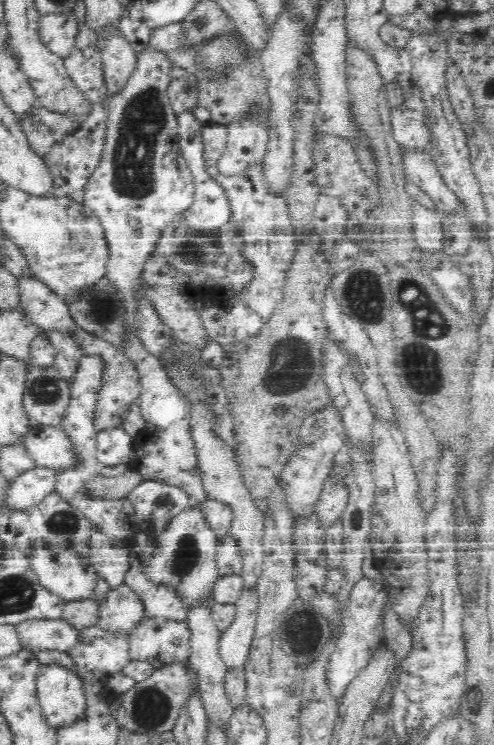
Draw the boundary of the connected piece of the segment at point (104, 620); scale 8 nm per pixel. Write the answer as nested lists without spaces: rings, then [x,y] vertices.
[[[120,583],[110,586],[98,603],[98,618],[94,629],[106,633],[127,635],[145,618],[144,607],[131,586]]]

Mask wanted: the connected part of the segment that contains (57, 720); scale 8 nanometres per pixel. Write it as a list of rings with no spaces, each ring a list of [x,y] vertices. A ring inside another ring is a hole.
[[[56,663],[37,669],[35,689],[42,716],[56,727],[82,715],[86,697],[76,670]]]

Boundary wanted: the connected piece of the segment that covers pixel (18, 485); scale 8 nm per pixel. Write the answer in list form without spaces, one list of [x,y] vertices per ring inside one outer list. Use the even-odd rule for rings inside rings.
[[[34,466],[14,476],[6,484],[3,499],[6,512],[22,512],[38,505],[44,496],[56,488],[56,470],[46,466]]]

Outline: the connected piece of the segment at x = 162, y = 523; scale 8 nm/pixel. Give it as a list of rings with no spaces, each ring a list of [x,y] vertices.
[[[154,479],[143,480],[126,500],[132,504],[134,518],[152,524],[156,534],[164,531],[174,516],[189,511],[194,503],[180,487]]]

